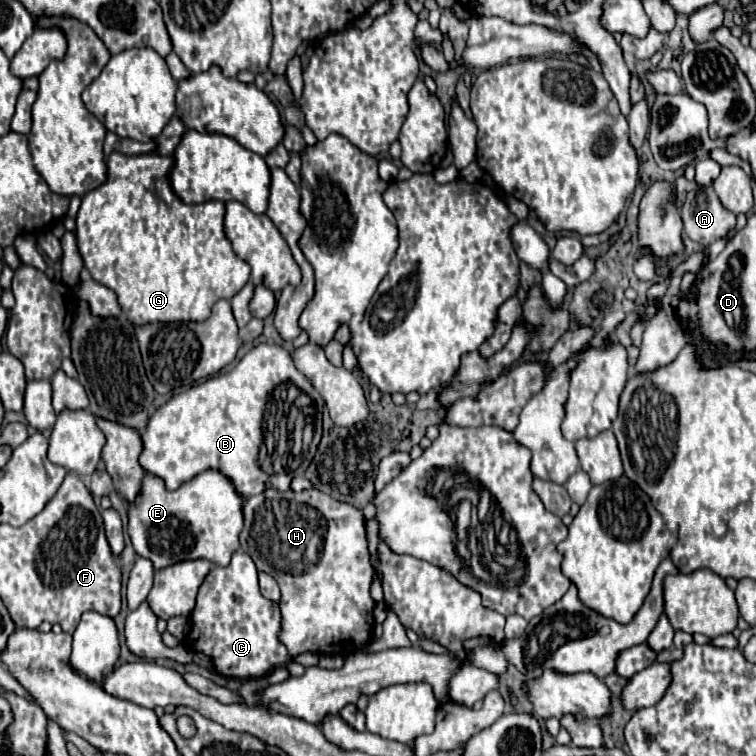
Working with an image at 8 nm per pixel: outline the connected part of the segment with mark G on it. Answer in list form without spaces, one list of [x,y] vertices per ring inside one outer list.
[[[112,152],[108,156],[108,180],[96,188],[96,190],[90,190],[84,198],[82,198],[82,206],[78,210],[78,216],[76,216],[76,242],[78,242],[78,250],[80,250],[80,256],[84,260],[84,266],[86,270],[92,274],[94,280],[98,280],[100,284],[108,286],[110,290],[116,292],[118,296],[118,302],[122,306],[122,310],[128,314],[128,320],[132,324],[148,324],[148,322],[188,322],[188,320],[206,320],[206,316],[210,316],[210,308],[214,306],[214,302],[218,300],[230,300],[250,278],[250,266],[240,260],[234,250],[232,250],[232,244],[230,240],[226,238],[226,232],[224,232],[224,214],[226,214],[226,208],[224,208],[224,202],[206,202],[206,204],[194,204],[194,206],[188,206],[184,204],[170,188],[170,170],[174,166],[174,156],[160,156],[160,154],[140,154],[140,156],[126,156],[126,154],[120,154],[120,152]]]

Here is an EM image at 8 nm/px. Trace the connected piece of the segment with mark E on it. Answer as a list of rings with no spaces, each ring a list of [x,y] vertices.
[[[206,470],[198,474],[194,480],[182,484],[178,490],[168,490],[164,480],[146,474],[142,482],[142,492],[136,502],[128,504],[128,534],[132,538],[132,546],[138,556],[152,560],[154,568],[166,568],[184,560],[204,558],[216,566],[228,566],[232,554],[240,548],[240,532],[244,528],[244,496],[236,492],[232,480],[224,476],[220,470]]]

